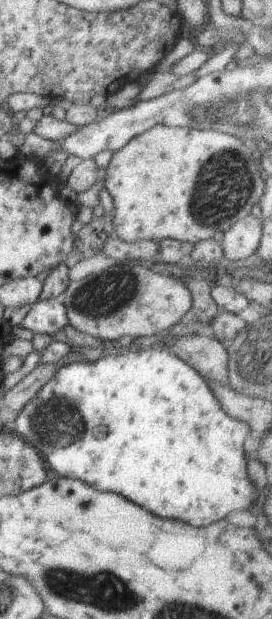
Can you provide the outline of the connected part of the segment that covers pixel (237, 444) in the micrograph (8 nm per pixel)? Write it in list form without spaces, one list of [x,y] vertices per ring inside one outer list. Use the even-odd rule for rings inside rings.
[[[126,346],[120,349],[105,351],[96,362],[68,361],[64,363],[55,376],[44,384],[32,400],[40,408],[26,408],[28,420],[16,424],[16,434],[21,435],[46,462],[46,466],[57,472],[60,477],[78,478],[98,491],[114,492],[134,502],[137,506],[148,510],[151,514],[164,519],[177,519],[194,527],[206,527],[217,521],[226,520],[232,511],[248,510],[252,504],[252,484],[246,474],[246,458],[244,458],[244,442],[246,442],[246,426],[244,422],[231,418],[220,407],[218,400],[205,379],[183,362],[177,355],[160,346],[150,350],[129,350]]]

